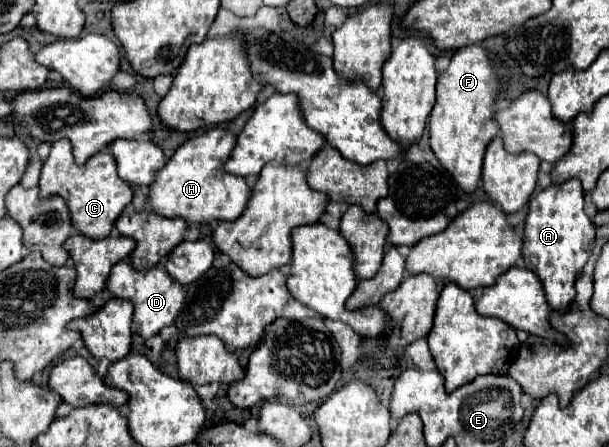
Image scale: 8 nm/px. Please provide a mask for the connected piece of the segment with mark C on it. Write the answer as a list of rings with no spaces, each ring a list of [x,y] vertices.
[[[61,139],[51,145],[51,153],[41,169],[39,195],[41,197],[51,197],[51,195],[63,197],[71,213],[73,229],[91,239],[111,235],[115,219],[133,199],[131,187],[117,175],[115,159],[107,151],[99,151],[85,165],[77,165],[71,153],[69,139]]]

